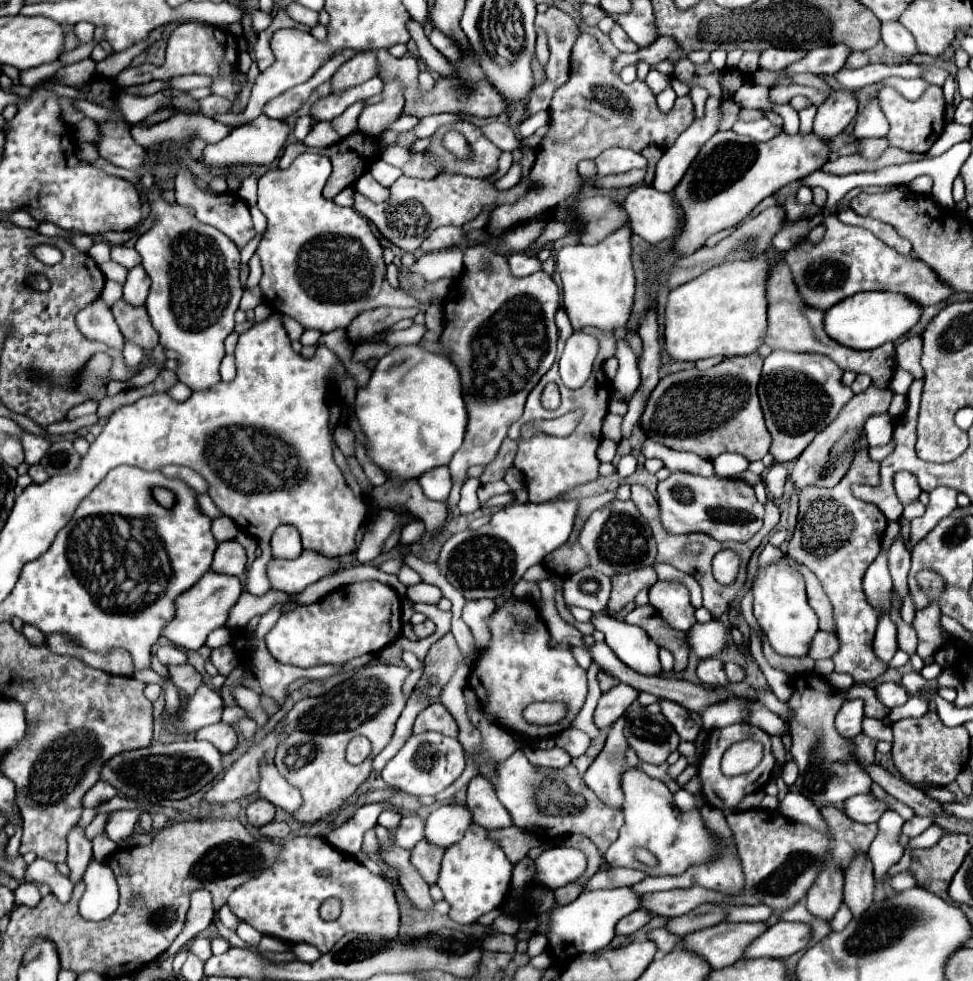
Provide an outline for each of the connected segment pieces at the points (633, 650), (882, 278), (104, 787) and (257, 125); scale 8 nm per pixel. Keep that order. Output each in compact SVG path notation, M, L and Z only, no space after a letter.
M594 614L596 630L604 632L606 644L632 670L640 674L660 674L658 646L640 626L630 626L606 614Z
M836 214L824 216L822 226L826 228L826 234L820 242L812 244L808 238L802 238L796 246L784 252L784 260L792 270L800 298L808 306L828 310L846 296L872 290L898 292L908 296L910 300L916 300L922 306L936 304L954 294L946 284L936 278L936 274L924 262L914 256L902 256L890 250L890 246L878 240L870 230L848 226L840 222Z
M98 780L98 782L86 792L86 796L84 796L84 806L96 808L98 804L108 802L108 800L114 798L116 794L118 794L118 792L116 792L116 788L112 788L112 784L108 784L108 782L104 782L104 780Z
M258 116L256 120L234 128L224 140L216 144L208 144L204 148L204 160L210 166L236 166L236 164L270 164L278 158L286 138L290 134L290 126L282 120L274 120L268 116Z

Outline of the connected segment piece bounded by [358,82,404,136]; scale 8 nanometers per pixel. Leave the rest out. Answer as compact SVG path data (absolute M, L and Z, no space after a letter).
M388 82L384 86L384 100L362 110L358 118L358 130L368 136L380 136L388 124L396 122L404 108L404 96L400 82Z

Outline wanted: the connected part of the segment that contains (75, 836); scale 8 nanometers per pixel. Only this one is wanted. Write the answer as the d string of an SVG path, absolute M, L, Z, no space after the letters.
M74 826L72 832L68 832L66 840L68 840L68 860L66 860L66 864L70 866L72 882L78 882L82 878L88 862L92 860L92 842L84 836L82 826Z

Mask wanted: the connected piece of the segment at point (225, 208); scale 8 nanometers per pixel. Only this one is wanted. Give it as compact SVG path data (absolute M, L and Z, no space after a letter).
M178 170L176 176L176 202L180 202L180 206L192 208L196 220L200 220L202 224L210 224L214 228L218 228L222 234L226 234L238 248L246 246L254 236L256 230L252 228L252 218L250 218L250 210L246 206L246 202L238 196L238 194L212 194L202 190L200 186L196 186L194 178L190 176L188 170Z

